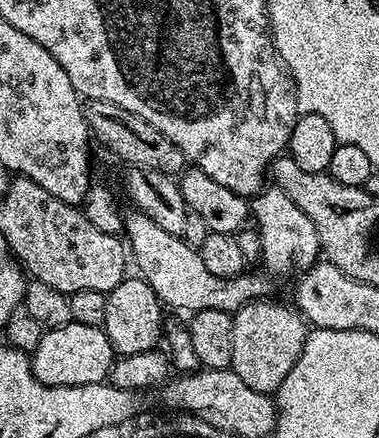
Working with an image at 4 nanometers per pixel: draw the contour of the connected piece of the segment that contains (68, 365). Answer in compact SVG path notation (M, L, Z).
M67 321L42 332L39 343L31 350L31 368L35 379L44 385L96 385L109 376L109 369L115 360L111 343L104 328L96 325L84 325L78 321Z

